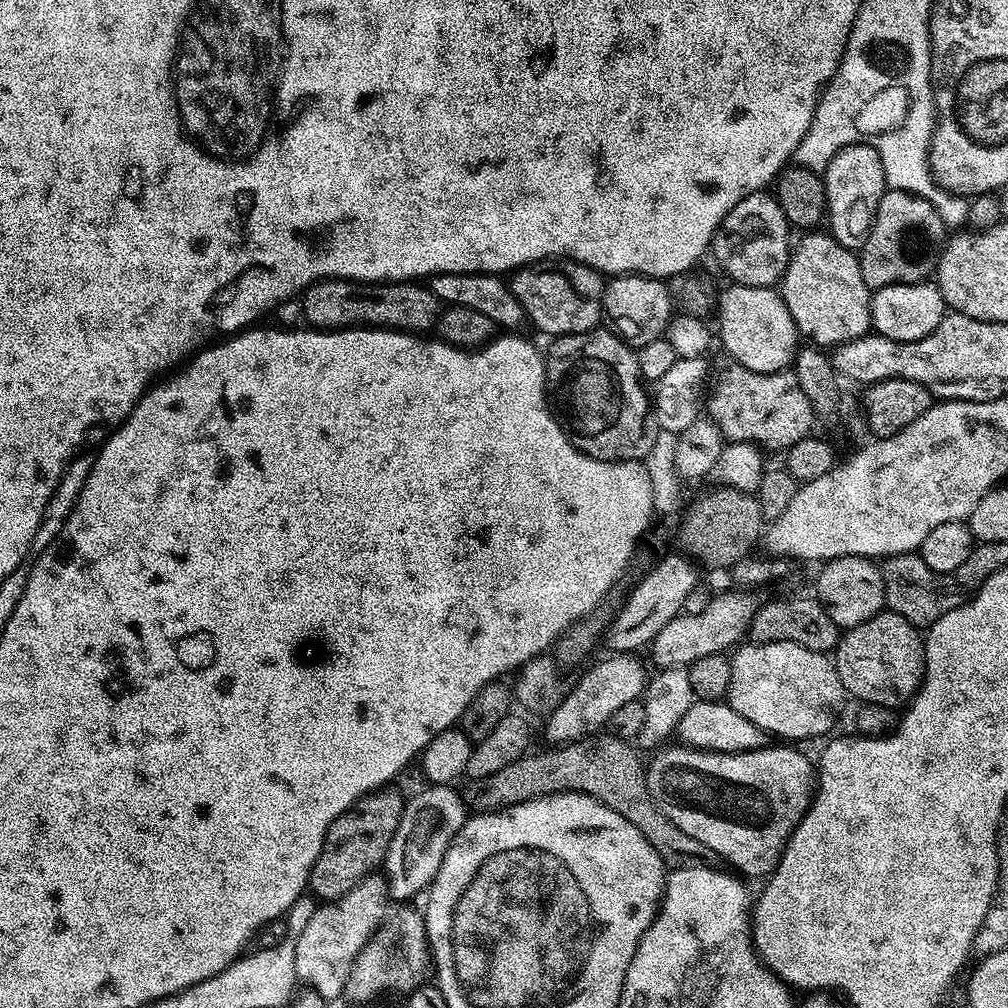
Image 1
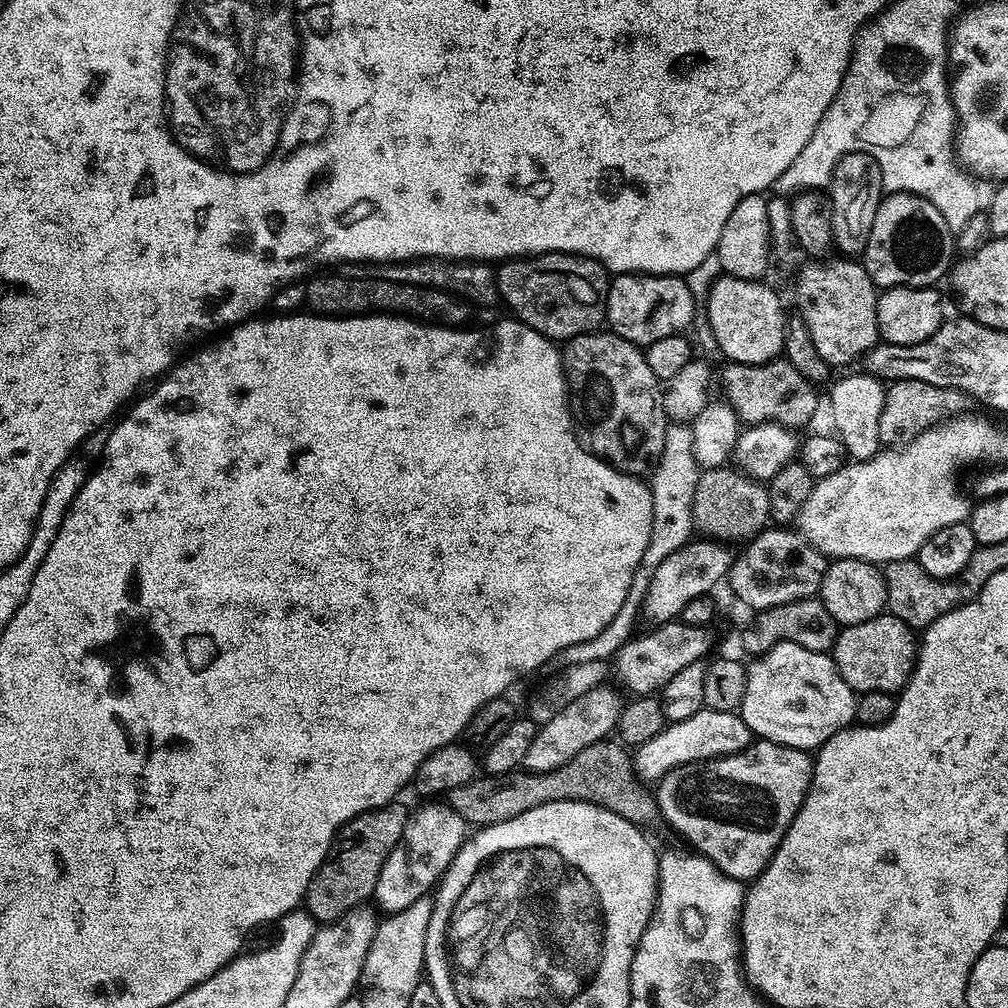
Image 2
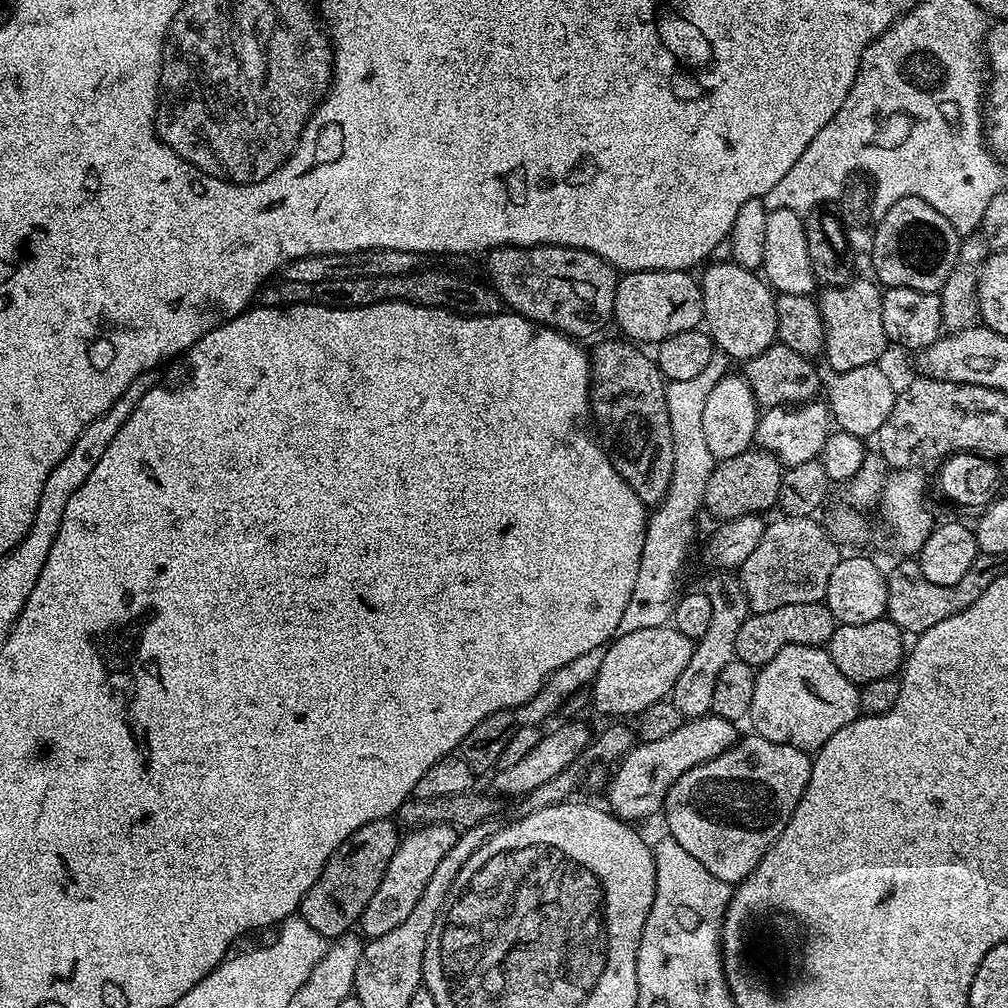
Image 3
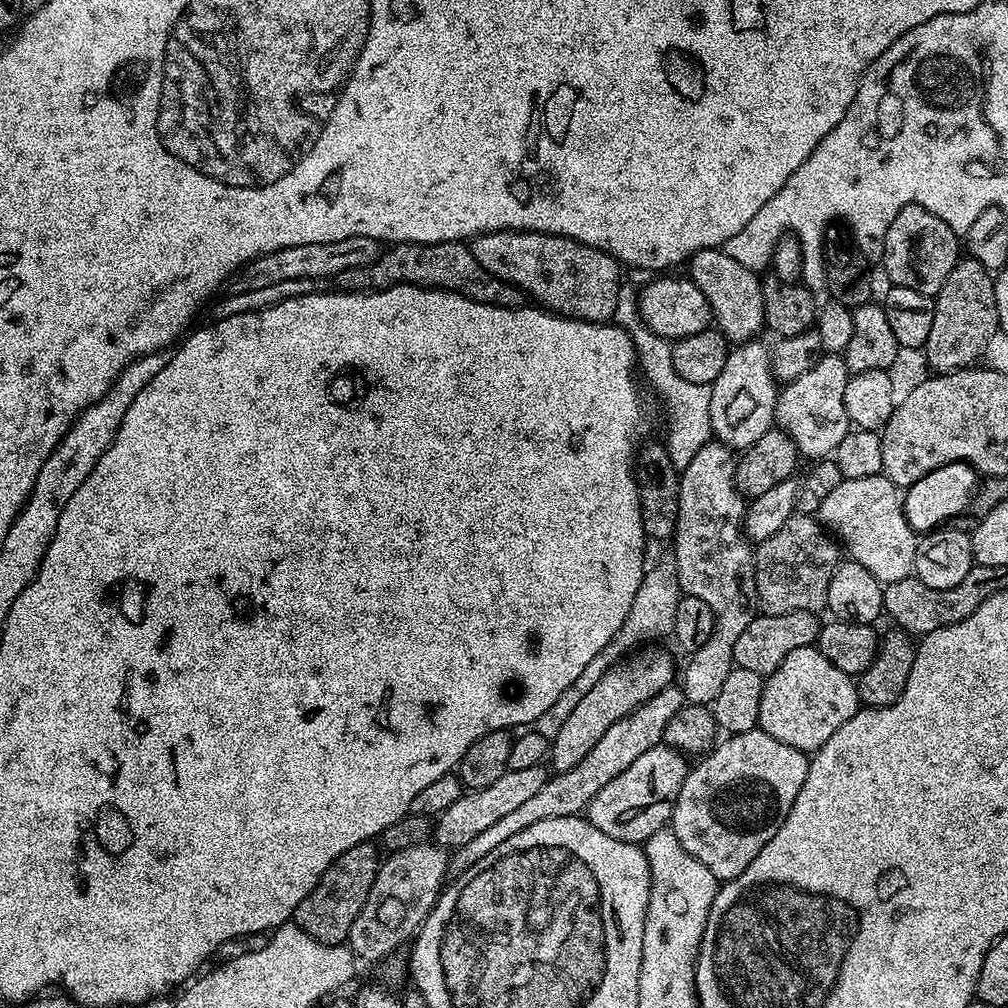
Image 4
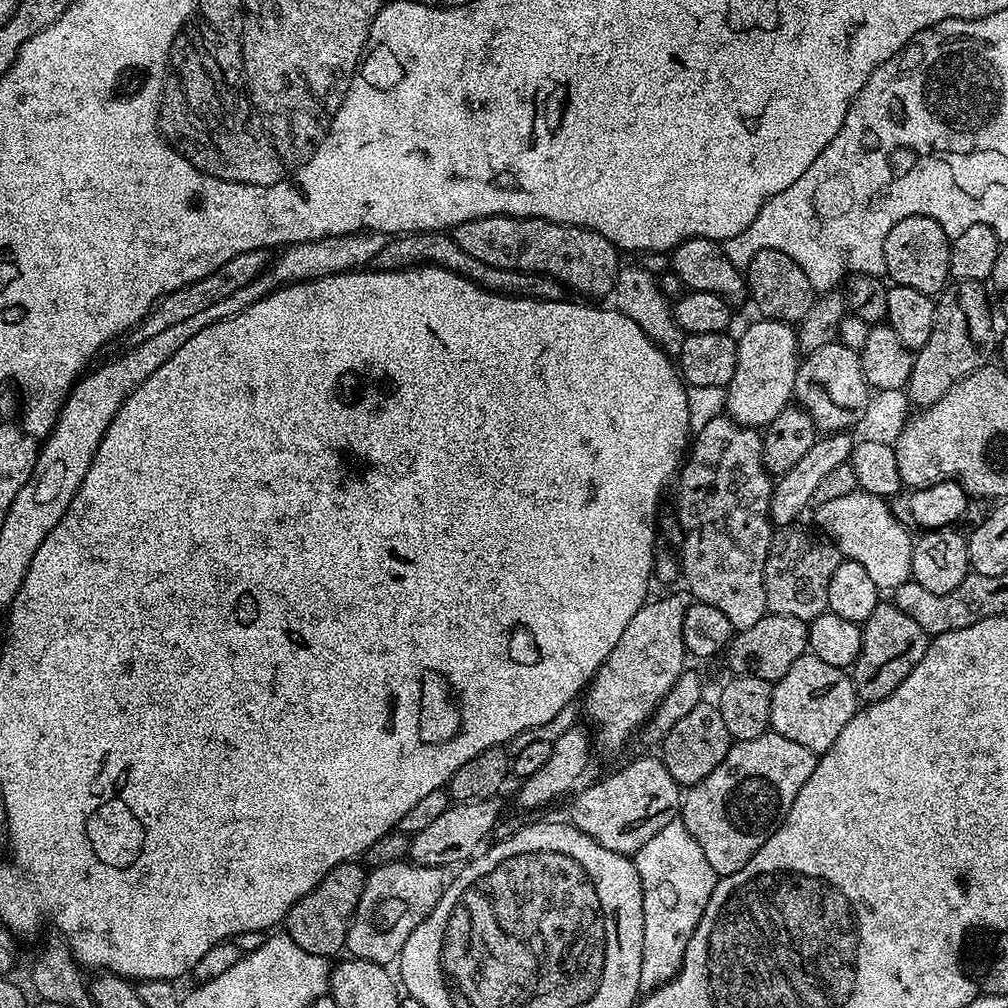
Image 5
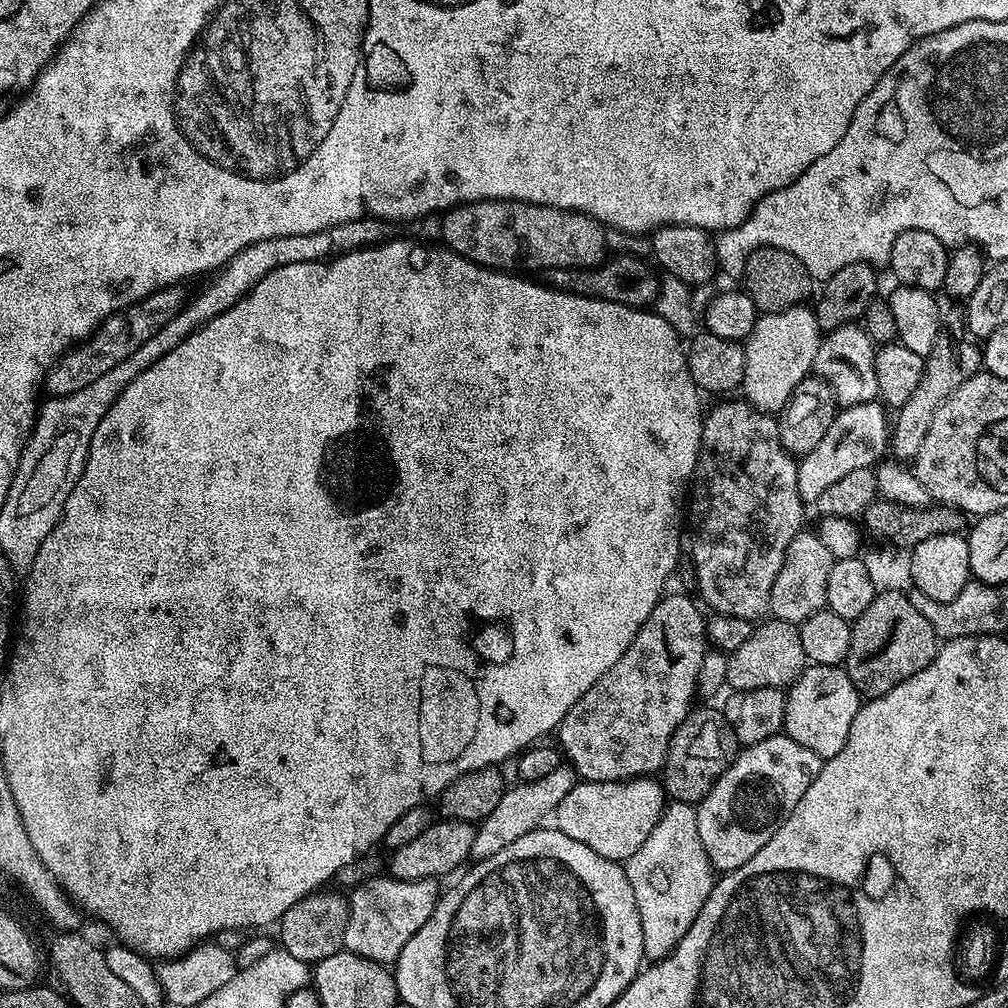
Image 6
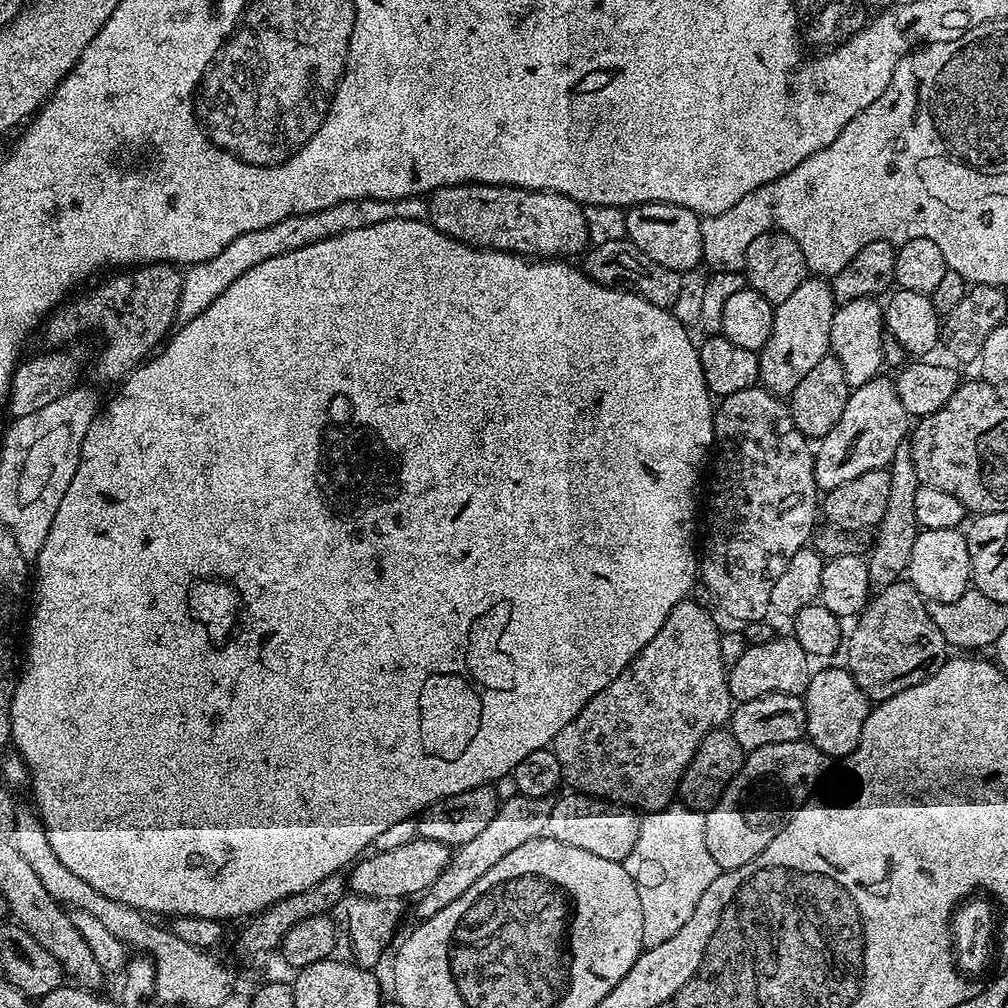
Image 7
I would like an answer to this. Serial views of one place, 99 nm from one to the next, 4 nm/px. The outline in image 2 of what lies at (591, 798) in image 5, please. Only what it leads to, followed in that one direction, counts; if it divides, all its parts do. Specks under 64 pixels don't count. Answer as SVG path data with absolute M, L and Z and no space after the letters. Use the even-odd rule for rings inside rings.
M699 708L690 718L673 720L650 742L635 749L636 775L645 782L659 782L667 772L682 764L699 764L701 760L716 760L720 756L733 756L753 743L752 732L746 726L739 711Z

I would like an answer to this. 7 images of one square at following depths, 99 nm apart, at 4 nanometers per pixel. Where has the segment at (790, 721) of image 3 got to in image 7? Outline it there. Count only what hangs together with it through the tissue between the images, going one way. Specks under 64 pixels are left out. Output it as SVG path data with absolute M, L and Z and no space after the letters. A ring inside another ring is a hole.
M840 666L840 668L824 668L821 672L813 671L809 675L808 689L803 692L802 699L806 710L804 731L810 737L810 743L819 752L823 752L825 757L840 756L839 758L847 758L856 749L858 742L862 738L862 726L866 722L870 711L868 695L858 686L858 682L854 682L852 673L844 666Z

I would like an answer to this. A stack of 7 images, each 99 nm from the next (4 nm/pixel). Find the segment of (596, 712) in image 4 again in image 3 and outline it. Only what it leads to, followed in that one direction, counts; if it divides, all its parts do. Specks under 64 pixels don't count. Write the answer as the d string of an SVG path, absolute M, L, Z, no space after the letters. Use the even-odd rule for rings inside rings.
M673 626L637 630L624 638L612 640L608 644L602 666L598 668L596 676L590 683L593 706L604 716L614 716L610 718L639 717L640 713L646 710L646 706L671 697L674 682L678 682L678 674L686 670L686 662L690 662L690 654L694 654L695 649L696 645L690 637L686 637Z

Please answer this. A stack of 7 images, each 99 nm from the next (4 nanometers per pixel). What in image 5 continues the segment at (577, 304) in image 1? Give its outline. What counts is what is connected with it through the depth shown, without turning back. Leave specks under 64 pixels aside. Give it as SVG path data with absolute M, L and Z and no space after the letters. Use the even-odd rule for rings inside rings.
M487 216L474 218L470 222L462 222L457 228L451 229L451 236L470 258L478 258L478 262L486 262L486 266L499 268L517 268L519 272L541 272L554 278L565 289L581 292L581 297L606 297L613 291L616 275L622 267L621 253L602 234L589 228L579 228L569 224L555 224L542 218L522 218L521 216Z

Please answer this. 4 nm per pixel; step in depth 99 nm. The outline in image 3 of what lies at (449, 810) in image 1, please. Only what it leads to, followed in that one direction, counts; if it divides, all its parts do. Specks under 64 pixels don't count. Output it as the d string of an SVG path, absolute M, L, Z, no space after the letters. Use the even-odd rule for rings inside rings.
M435 824L411 829L401 839L398 850L394 850L394 858L390 858L386 866L386 874L378 890L374 890L374 898L370 898L366 910L360 916L358 928L368 940L390 934L396 926L410 918L411 910L423 898L423 892L435 881L432 879L435 878L436 871L439 868L441 871L446 854L454 846L457 835L457 829L452 825Z

